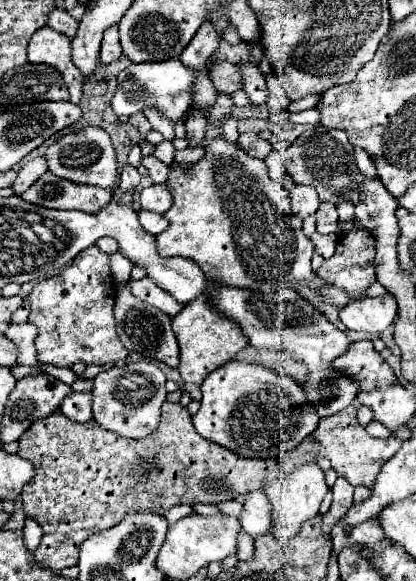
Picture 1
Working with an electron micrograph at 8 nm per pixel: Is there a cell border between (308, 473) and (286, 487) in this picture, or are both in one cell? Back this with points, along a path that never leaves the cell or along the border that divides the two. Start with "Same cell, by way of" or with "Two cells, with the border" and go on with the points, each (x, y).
Same cell, by way of (297, 485)

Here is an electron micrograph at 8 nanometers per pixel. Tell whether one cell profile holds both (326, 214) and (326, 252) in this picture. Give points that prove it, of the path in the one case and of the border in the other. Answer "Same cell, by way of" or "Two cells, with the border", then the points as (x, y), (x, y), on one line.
Two cells, with the border (316, 231), (324, 235), (338, 233)

